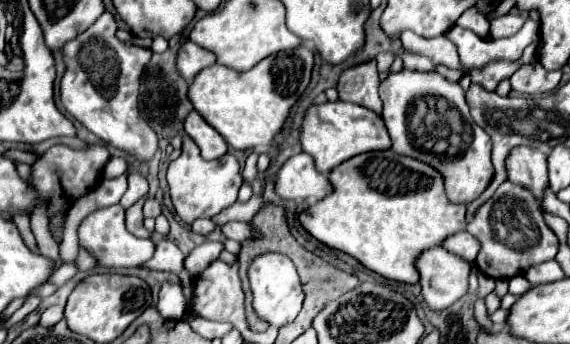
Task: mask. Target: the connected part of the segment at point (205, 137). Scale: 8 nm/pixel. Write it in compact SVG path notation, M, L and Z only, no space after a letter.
M192 110L186 116L184 122L184 132L192 136L192 140L198 144L202 158L204 160L216 160L228 152L228 142L222 138L220 132L216 132L202 116L198 110Z

